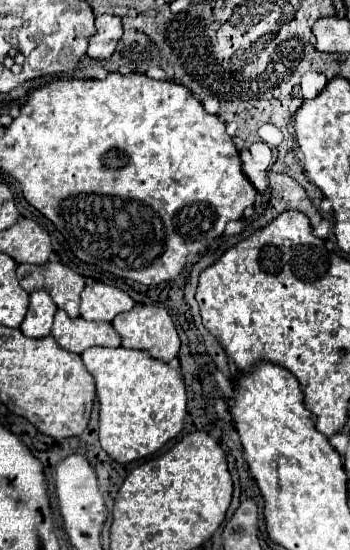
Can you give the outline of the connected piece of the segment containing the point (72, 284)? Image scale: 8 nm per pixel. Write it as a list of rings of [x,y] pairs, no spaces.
[[[50,261],[44,265],[18,265],[20,287],[28,293],[44,289],[50,293],[58,309],[64,309],[68,317],[78,317],[80,293],[84,289],[84,279],[70,267]]]

